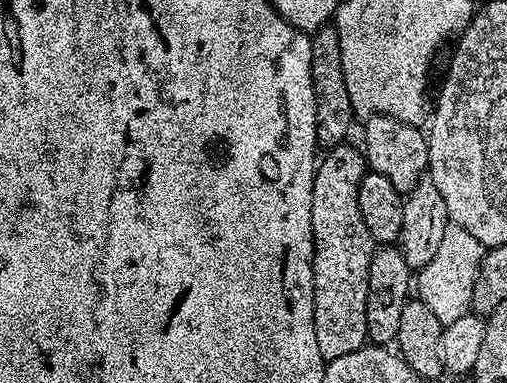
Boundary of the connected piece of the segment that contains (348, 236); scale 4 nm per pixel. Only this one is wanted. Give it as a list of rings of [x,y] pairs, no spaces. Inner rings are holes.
[[[345,141],[336,147],[327,148],[323,152],[322,158],[316,165],[316,176],[312,186],[312,242],[310,244],[312,266],[310,277],[314,281],[314,329],[318,337],[318,349],[326,361],[331,361],[334,357],[346,357],[346,353],[361,350],[369,342],[368,330],[366,329],[366,293],[370,281],[370,261],[372,260],[374,244],[370,237],[370,229],[366,229],[366,221],[362,221],[362,209],[358,209],[358,185],[366,173],[366,160],[363,150],[359,146],[351,147],[350,144],[351,142]]]

